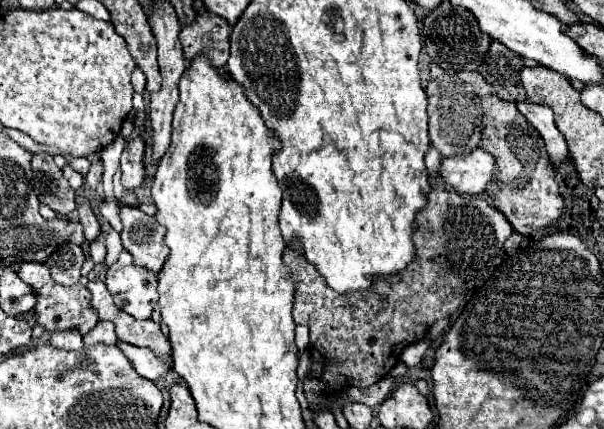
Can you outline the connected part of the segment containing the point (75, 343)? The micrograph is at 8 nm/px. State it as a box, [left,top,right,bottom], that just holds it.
[50,330,82,350]

